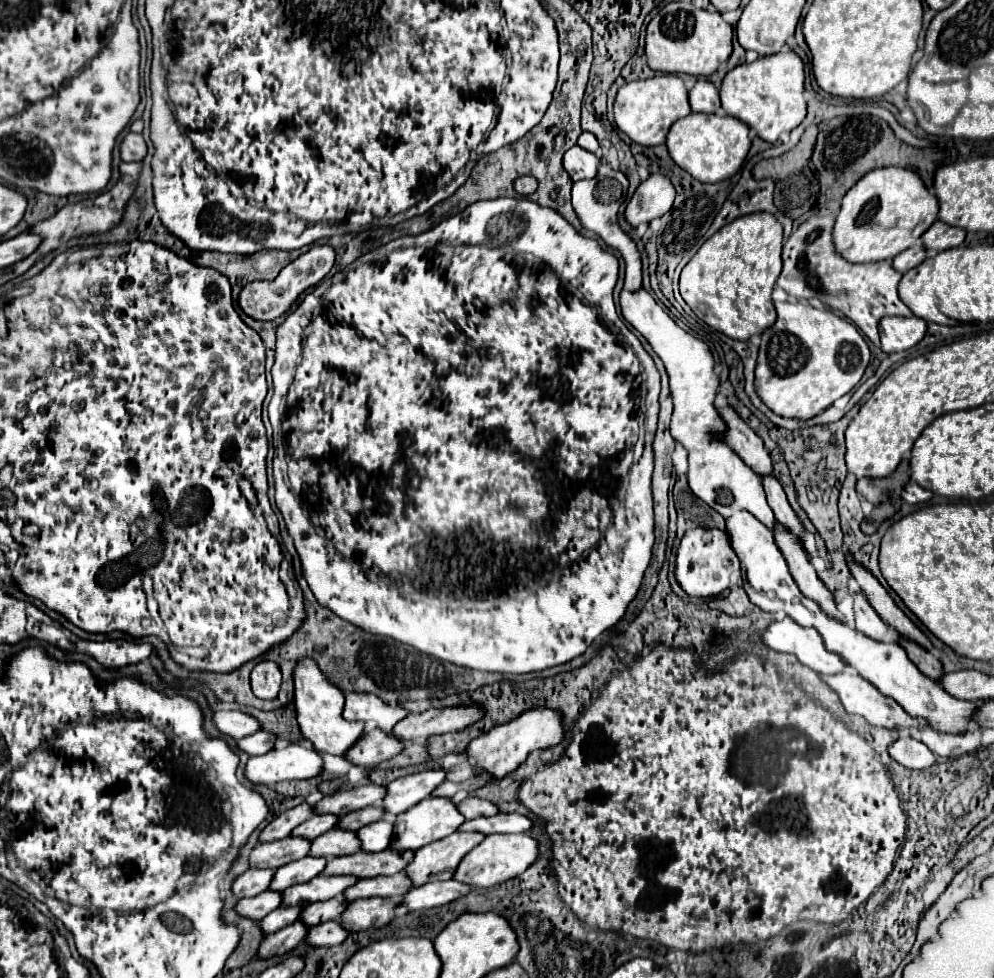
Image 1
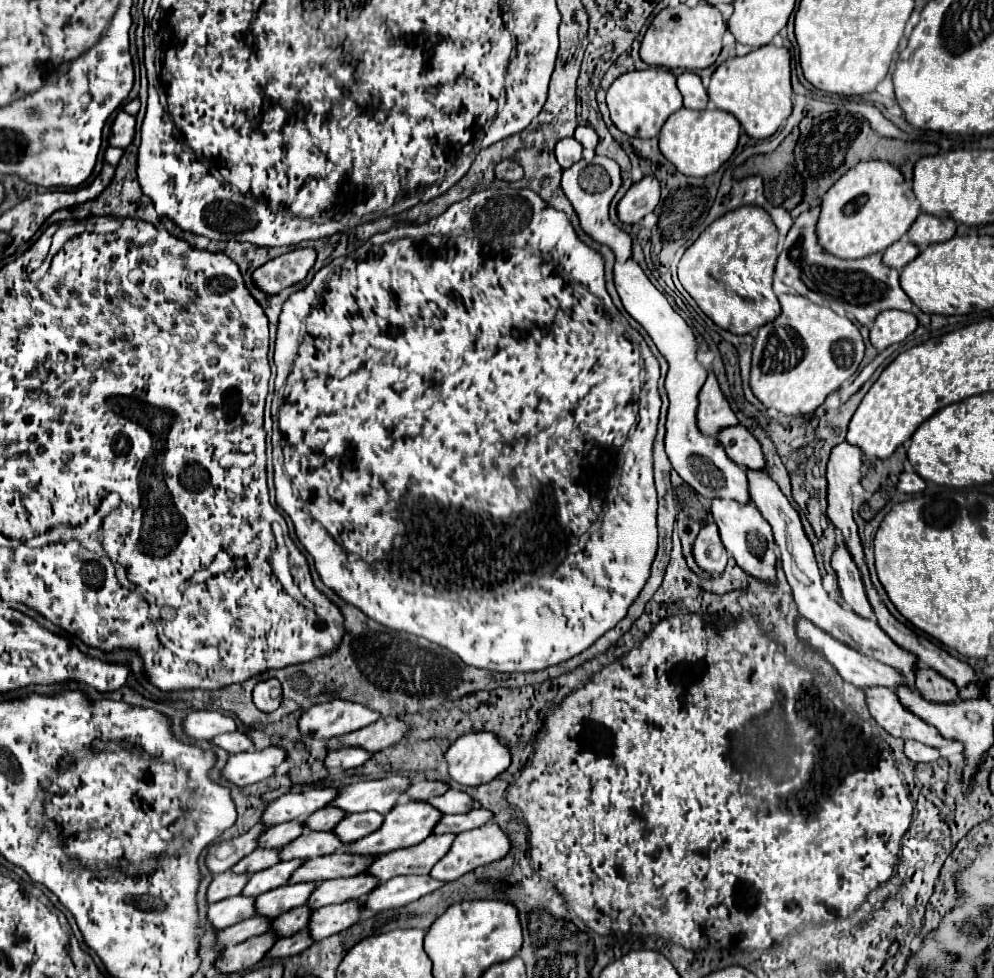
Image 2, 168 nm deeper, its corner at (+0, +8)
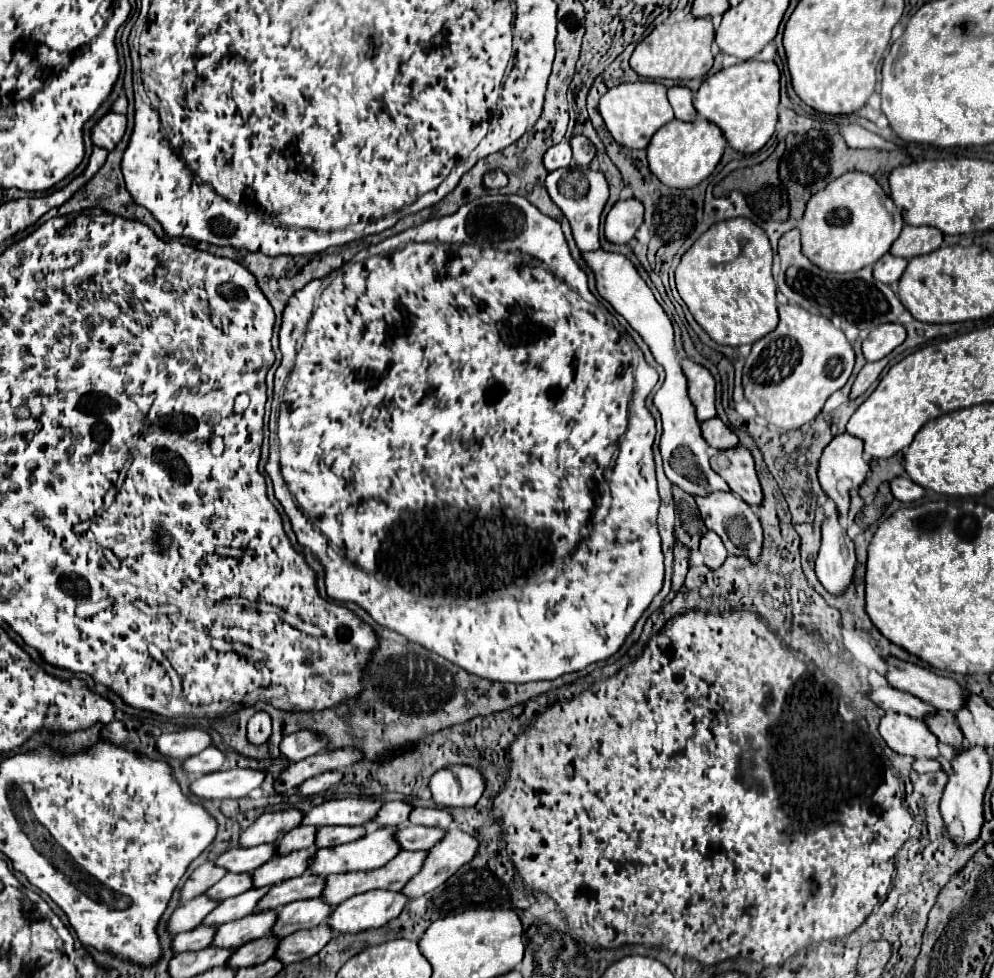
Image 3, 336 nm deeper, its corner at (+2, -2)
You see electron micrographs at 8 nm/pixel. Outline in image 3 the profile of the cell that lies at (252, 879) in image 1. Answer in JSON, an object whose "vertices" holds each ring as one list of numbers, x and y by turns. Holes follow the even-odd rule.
{"vertices":[[200,895,200,897,194,897,192,901,186,901,182,903,170,917,168,921,168,929,170,933,182,933,182,931,190,931,194,929,196,925,200,925,204,921,204,917,216,909,220,901,212,901,212,897,208,895]]}

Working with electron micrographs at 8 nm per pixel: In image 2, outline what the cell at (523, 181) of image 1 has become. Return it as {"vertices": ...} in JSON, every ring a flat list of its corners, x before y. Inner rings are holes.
{"vertices":[[506,159,506,161,500,161,496,165,494,175,496,175,496,179,502,179,502,181,518,181,518,179,524,177,524,171,516,161]]}

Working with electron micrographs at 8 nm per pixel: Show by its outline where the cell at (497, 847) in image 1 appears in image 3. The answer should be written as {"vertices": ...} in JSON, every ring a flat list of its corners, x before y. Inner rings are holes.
{"vertices":[[452,823,442,843,434,845,428,851,428,859,424,861,422,871,402,889,402,893,414,899,428,891,434,891,444,881,448,881,448,877,452,877,456,869,462,869,466,861,472,861,472,857,476,857,478,845,480,843,476,837,464,833]]}

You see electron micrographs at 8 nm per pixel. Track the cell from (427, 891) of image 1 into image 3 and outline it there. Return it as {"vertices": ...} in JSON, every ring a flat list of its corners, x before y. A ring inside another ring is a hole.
{"vertices":[[368,891,350,897,330,913,330,927,340,933,360,933,396,919,410,899,400,891]]}

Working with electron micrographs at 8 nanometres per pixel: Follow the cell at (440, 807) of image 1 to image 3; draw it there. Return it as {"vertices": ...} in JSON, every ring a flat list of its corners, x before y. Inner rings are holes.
{"vertices":[[378,827,358,841,332,849,318,849,312,859,312,873,332,875,378,869,392,861,396,853,400,853,400,845,396,845,396,829]]}

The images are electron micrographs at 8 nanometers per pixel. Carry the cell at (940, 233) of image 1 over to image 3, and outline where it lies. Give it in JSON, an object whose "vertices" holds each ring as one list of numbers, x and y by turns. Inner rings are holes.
{"vertices":[[906,225,900,237,892,245,892,253,904,259,912,259,918,255,926,255,936,251,942,245,944,235,932,227,910,227]]}

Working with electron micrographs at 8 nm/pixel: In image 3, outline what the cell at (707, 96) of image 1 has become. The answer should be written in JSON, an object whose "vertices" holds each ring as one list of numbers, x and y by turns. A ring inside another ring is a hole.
{"vertices":[[672,87,668,89,668,99,670,99,670,105,674,109,674,115,676,119,680,121,694,121,696,119,696,107,694,107,694,95,688,87]]}

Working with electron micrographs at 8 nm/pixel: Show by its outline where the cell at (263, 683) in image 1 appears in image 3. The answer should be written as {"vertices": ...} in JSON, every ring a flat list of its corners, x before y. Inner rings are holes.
{"vertices":[[258,711,250,721,248,721,248,739,252,743,264,743,268,741,272,733,272,719,266,711]]}

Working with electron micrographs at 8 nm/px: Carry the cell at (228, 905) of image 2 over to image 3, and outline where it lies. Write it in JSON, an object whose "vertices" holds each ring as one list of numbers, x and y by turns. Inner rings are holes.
{"vertices":[[200,923,196,929,178,933,174,937,174,951,182,953,182,951,198,951,198,949,210,947,214,935,216,935,216,925]]}

